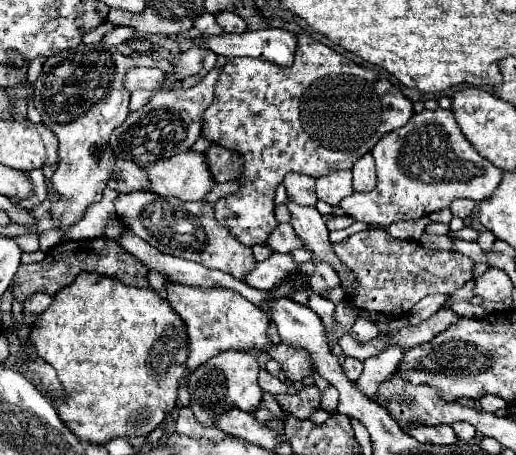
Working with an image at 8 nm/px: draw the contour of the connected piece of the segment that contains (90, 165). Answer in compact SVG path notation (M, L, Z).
M103 42L85 46L79 44L75 50L63 50L43 62L43 70L39 80L35 82L35 108L39 110L43 124L57 136L59 140L59 164L55 174L51 176L51 192L55 200L51 200L51 216L59 220L59 232L65 232L69 226L77 224L83 216L87 206L101 200L101 192L107 186L115 156L109 146L109 136L129 114L129 92L123 88L123 76L129 68L135 66L153 66L151 56L125 56L115 46L105 46Z

